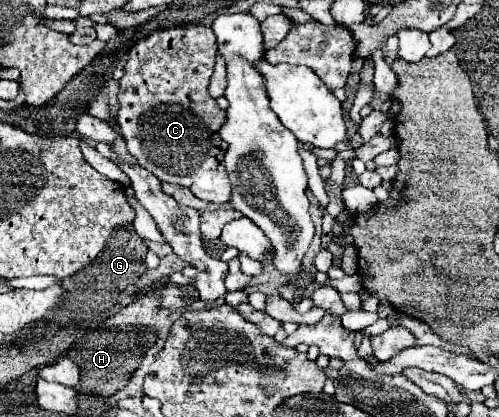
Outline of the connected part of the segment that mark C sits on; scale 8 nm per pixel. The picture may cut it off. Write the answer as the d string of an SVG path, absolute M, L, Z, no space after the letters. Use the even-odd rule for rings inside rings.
M206 25L162 29L146 39L140 39L130 49L128 61L124 65L124 77L120 79L118 91L120 109L116 113L116 123L120 125L128 153L138 161L138 165L154 173L160 181L184 185L196 197L224 205L230 199L230 181L224 169L226 143L216 137L218 129L222 127L224 111L208 93L208 81L216 63L216 51L216 35Z

